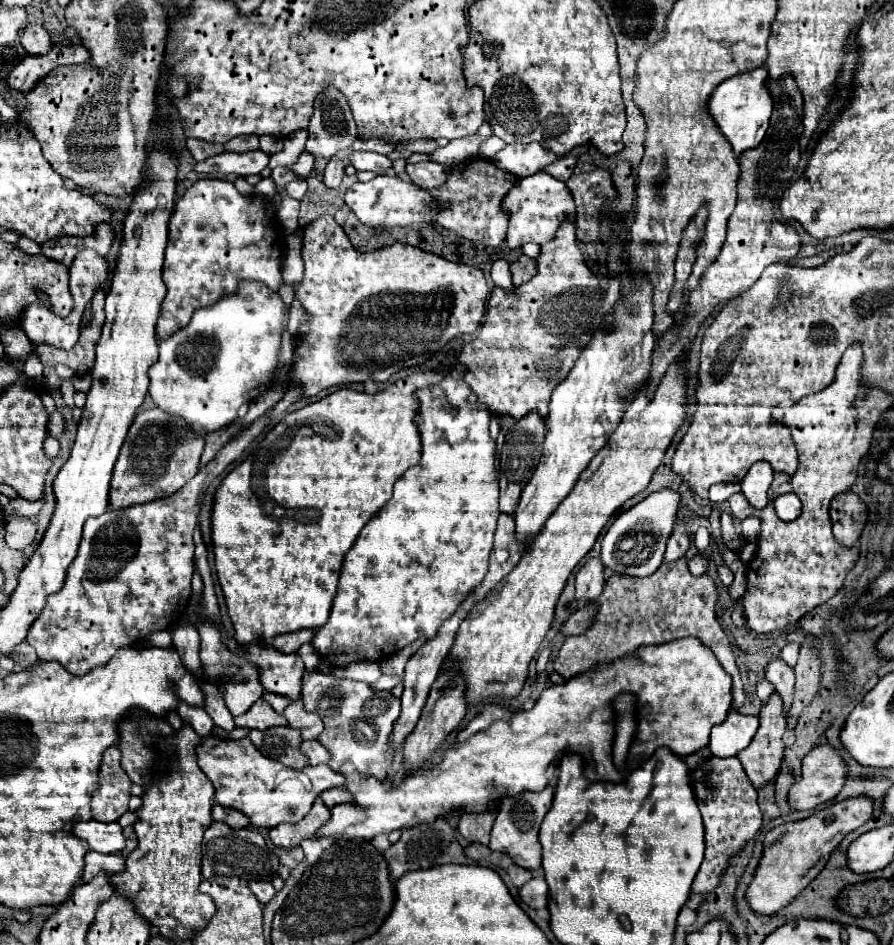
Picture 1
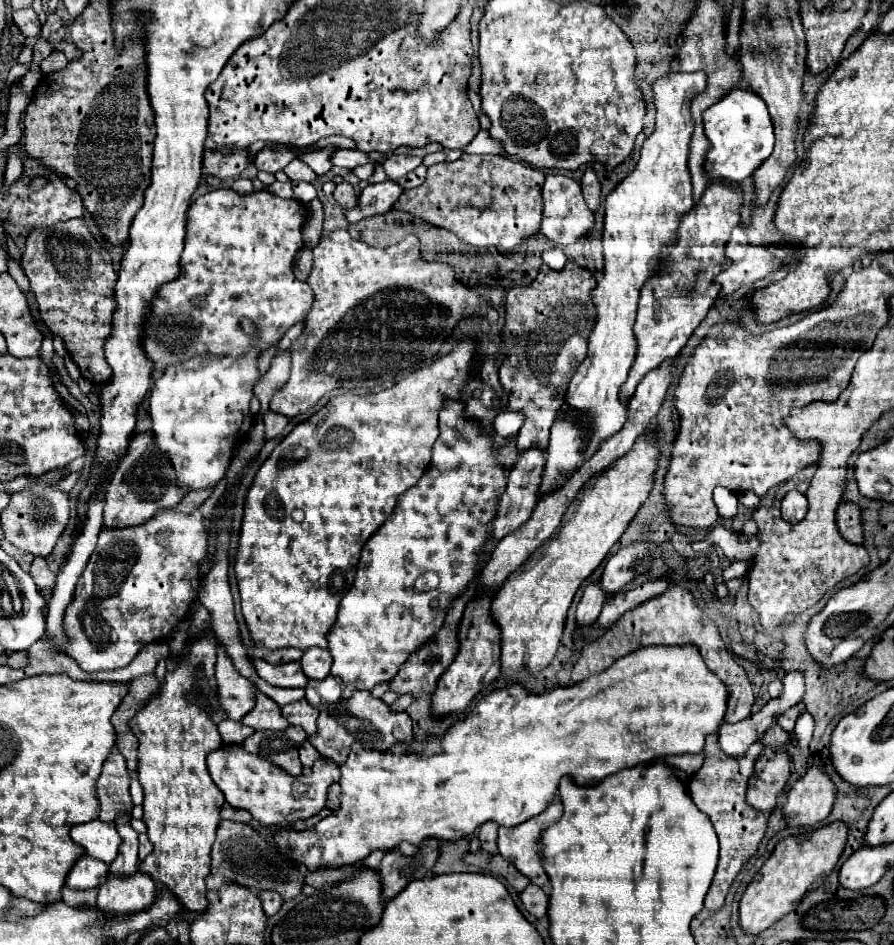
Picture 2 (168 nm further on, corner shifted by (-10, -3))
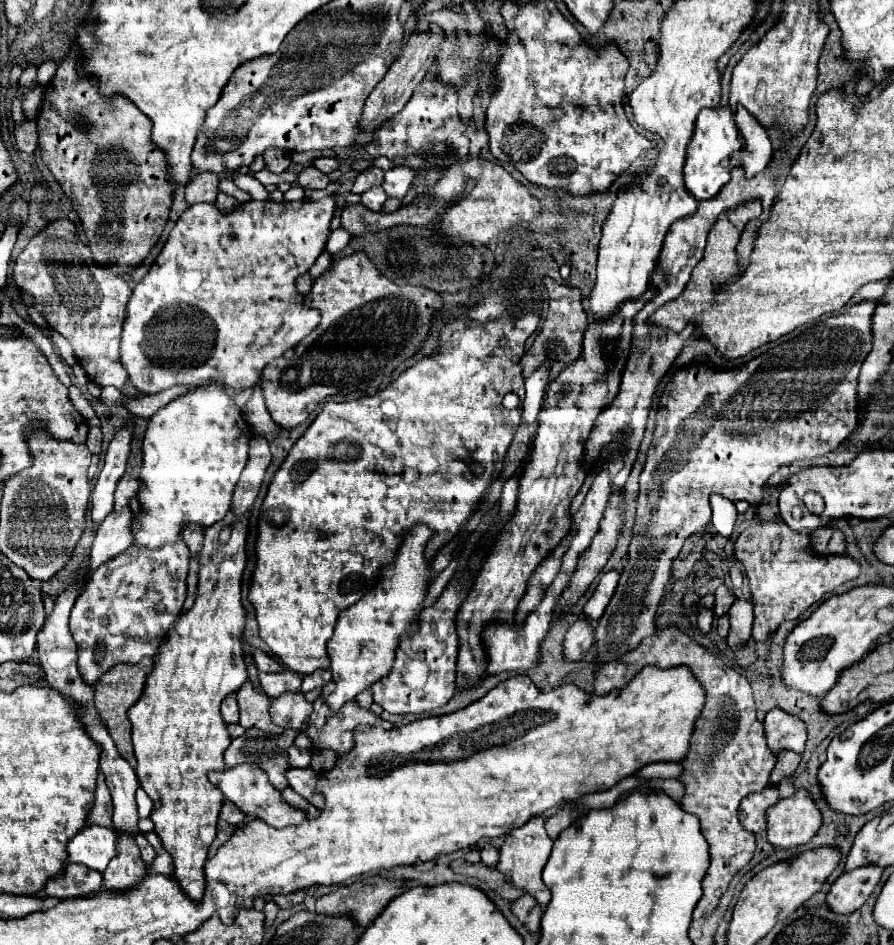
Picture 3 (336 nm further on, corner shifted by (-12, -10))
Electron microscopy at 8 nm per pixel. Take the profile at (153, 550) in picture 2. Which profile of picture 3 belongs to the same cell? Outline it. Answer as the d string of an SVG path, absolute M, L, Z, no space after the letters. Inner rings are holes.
M184 540L160 550L132 548L100 566L86 582L70 614L70 632L78 644L78 670L90 686L120 662L156 656L164 634L176 622L186 600L190 550Z

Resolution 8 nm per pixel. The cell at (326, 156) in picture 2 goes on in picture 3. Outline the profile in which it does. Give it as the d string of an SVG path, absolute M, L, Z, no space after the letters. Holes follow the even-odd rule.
M308 166L308 168L304 168L304 170L298 174L296 184L298 184L300 188L304 188L304 190L316 190L316 188L326 188L326 186L330 184L330 180L328 180L328 176L326 176L324 172L316 170L314 166Z

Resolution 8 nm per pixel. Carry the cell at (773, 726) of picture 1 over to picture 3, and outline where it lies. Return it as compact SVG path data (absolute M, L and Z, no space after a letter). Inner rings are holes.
M768 786L762 792L750 794L740 802L740 822L746 830L750 830L752 834L762 834L766 830L766 810L770 806L774 806L778 802L778 788L776 786Z

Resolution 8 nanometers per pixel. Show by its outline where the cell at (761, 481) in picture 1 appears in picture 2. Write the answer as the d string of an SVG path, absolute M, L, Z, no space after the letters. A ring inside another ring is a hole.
M742 491L742 493L738 493L738 499L740 499L740 503L744 505L744 507L748 507L748 509L758 509L760 507L760 497L754 493L754 491Z

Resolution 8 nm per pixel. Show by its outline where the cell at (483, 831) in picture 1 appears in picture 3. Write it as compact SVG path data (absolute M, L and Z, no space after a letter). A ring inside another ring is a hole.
M490 844L482 848L480 856L482 856L482 864L484 864L484 866L490 866L490 868L494 868L494 866L498 864L498 850L496 850L494 846L490 846Z

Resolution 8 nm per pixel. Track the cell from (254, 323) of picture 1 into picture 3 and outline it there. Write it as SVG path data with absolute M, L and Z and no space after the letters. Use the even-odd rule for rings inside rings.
M218 382L202 384L196 392L158 410L148 420L142 442L140 512L132 518L134 546L158 550L180 538L180 526L212 526L222 520L230 510L234 486L246 466L250 436L242 410Z

